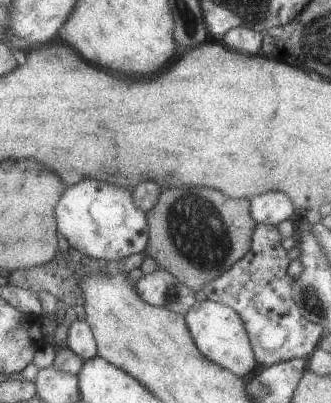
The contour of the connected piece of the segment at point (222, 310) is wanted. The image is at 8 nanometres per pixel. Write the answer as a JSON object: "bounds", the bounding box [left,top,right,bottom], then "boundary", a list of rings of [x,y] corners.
{"bounds":[184,301,259,378],"boundary":[[[214,301],[197,302],[184,315],[184,320],[197,349],[205,358],[243,378],[249,377],[258,370],[259,365],[243,326],[243,320],[233,308]]]}

